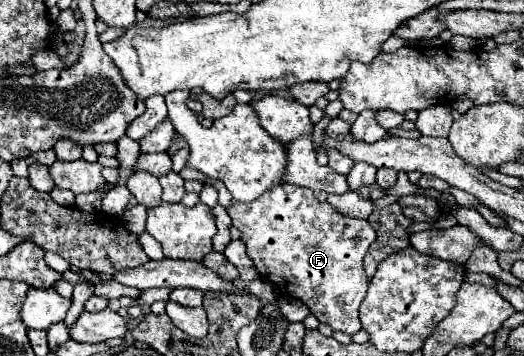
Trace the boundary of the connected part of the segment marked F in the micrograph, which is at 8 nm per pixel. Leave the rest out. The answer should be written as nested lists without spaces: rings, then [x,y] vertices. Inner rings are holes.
[[[280,184],[272,190],[266,190],[260,198],[252,202],[232,200],[228,214],[232,218],[232,226],[242,232],[240,240],[246,244],[246,252],[256,270],[262,278],[270,280],[280,290],[280,294],[304,302],[308,310],[320,322],[326,322],[332,330],[350,336],[360,330],[358,306],[364,300],[368,288],[368,280],[362,272],[362,260],[370,244],[376,240],[376,230],[368,224],[368,220],[342,216],[328,202],[318,202],[312,190],[292,184]]]

